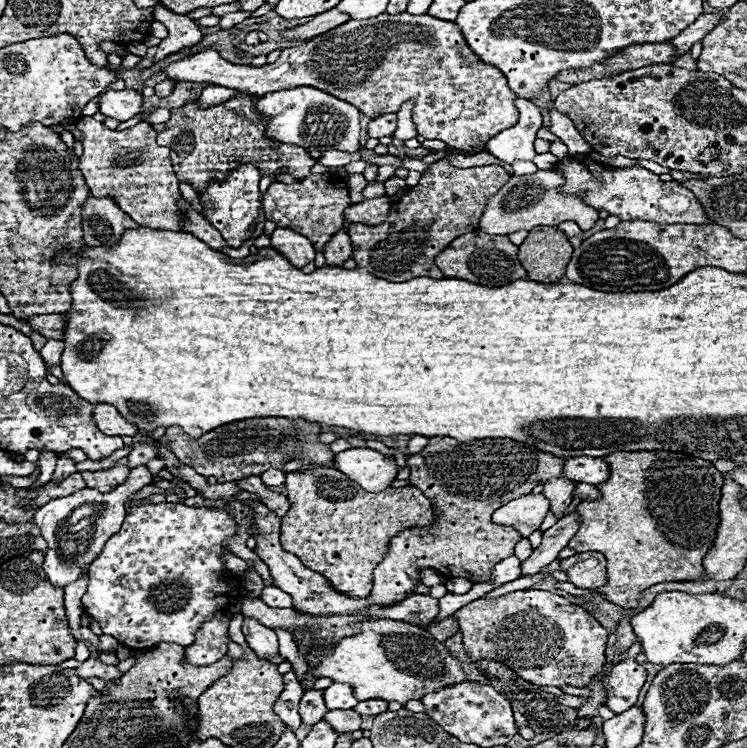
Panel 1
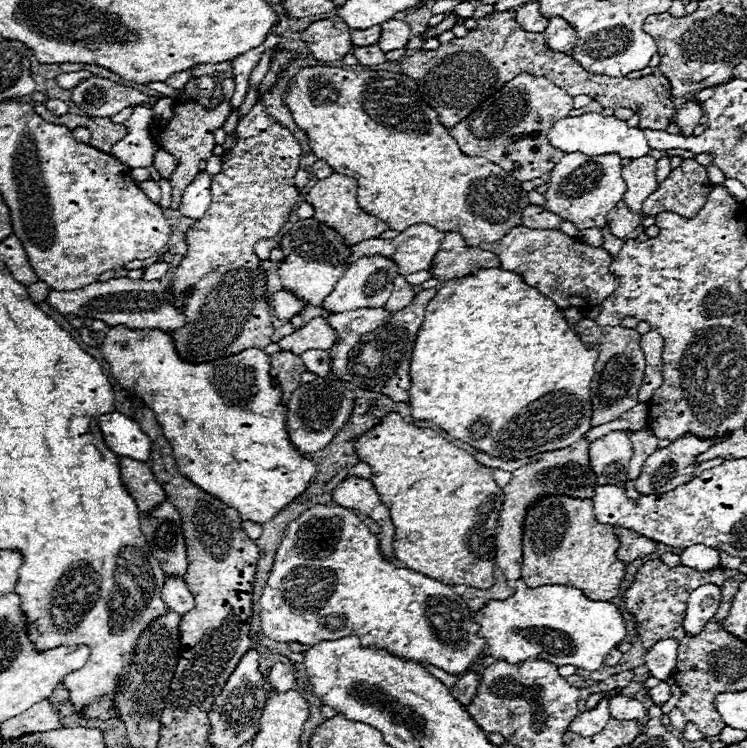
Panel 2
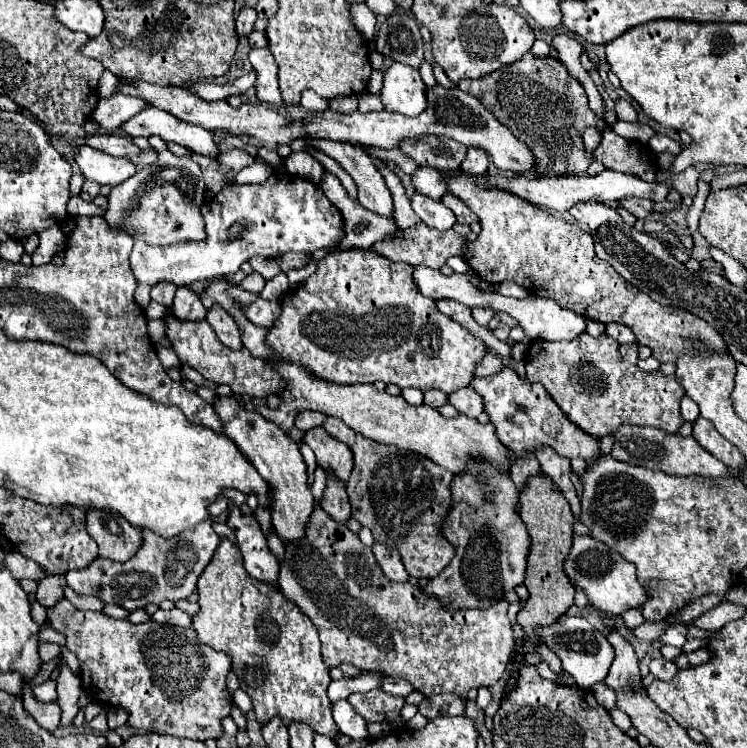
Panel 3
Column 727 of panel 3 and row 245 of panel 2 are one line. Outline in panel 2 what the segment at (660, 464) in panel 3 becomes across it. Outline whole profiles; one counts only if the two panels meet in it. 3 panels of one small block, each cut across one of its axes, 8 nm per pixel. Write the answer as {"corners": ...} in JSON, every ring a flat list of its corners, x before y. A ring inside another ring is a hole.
{"corners":[[308,66,308,68,298,68,298,74,294,74,290,78,288,90,282,94,282,104,290,110,296,128,302,130,308,136,308,142,310,142,310,148,312,148,314,156,318,160,328,162,334,168,334,172,352,176,358,182,360,208,364,208,366,212,372,212,372,216,380,216,382,220,386,220,386,224,388,224,390,230,402,232,402,230,406,230,412,224,428,224,428,226,432,226,436,230,442,230,442,232,460,232,464,236,464,242,468,246,478,246,482,242,490,244,490,242,500,240,510,228,518,226,520,220,522,220,522,210,528,206,528,200,526,200,526,192,520,188,520,182,516,178,512,178,508,172,504,172,500,166,488,162,486,158,480,158,480,156,474,156,474,158,464,156,460,152,456,140,448,134,448,128,444,128,438,122,438,112,434,108,430,108,422,100,416,82,410,76,404,76,404,74,398,74,398,72,386,72,386,70,354,72,354,70,336,68,336,66]]}

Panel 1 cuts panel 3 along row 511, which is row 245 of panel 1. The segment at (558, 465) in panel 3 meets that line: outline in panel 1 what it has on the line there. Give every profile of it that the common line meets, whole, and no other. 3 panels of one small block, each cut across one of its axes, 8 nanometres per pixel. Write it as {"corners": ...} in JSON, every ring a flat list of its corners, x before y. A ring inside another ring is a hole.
{"corners":[[562,222,562,224,558,224,558,230,562,230,568,236,570,244,574,248,578,248,582,244,582,230,574,222]]}

